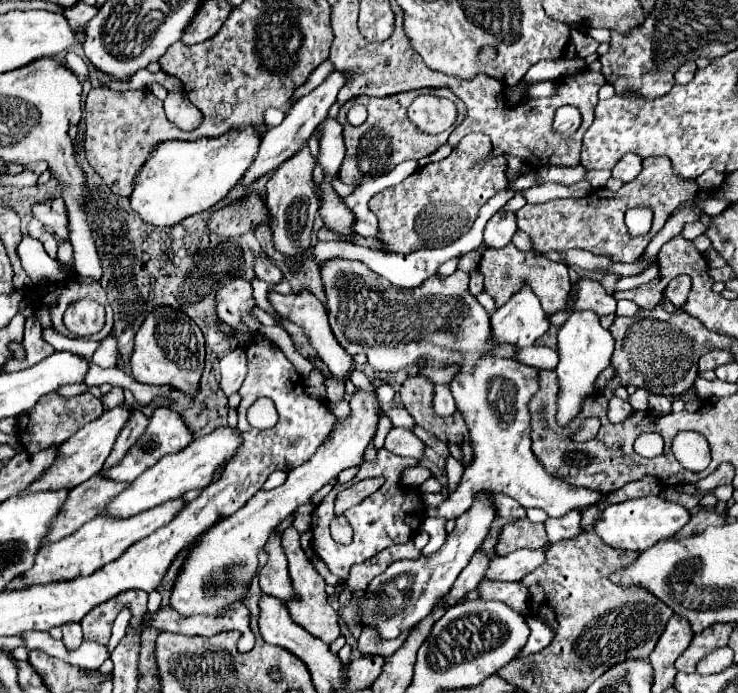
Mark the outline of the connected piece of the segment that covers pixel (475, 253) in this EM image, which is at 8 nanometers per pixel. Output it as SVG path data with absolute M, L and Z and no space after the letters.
M472 250L461 257L457 268L469 273L478 267L481 256L482 254L478 250Z

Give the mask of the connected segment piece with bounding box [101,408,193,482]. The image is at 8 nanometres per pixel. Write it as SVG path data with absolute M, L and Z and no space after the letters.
M157 408L151 416L151 422L149 422L147 430L137 440L137 444L127 452L127 456L115 468L109 468L109 470L101 472L101 476L111 478L111 480L119 480L119 482L133 482L137 476L141 476L141 472L145 472L145 468L151 468L153 464L157 464L167 454L183 450L191 440L193 440L193 432L185 424L183 416L177 416L177 412L171 410L171 408Z

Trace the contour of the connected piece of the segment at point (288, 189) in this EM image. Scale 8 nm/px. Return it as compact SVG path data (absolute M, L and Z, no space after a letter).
M305 142L305 148L293 156L293 160L287 160L269 176L267 180L267 206L271 210L271 232L275 238L275 248L287 256L295 256L305 252L311 246L311 230L313 220L319 210L317 192L315 192L315 180L313 180L313 168L315 158L309 152L309 144Z

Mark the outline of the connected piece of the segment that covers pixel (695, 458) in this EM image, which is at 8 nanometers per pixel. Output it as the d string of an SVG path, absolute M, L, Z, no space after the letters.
M679 432L673 440L673 454L691 472L701 472L711 462L711 448L699 432Z

